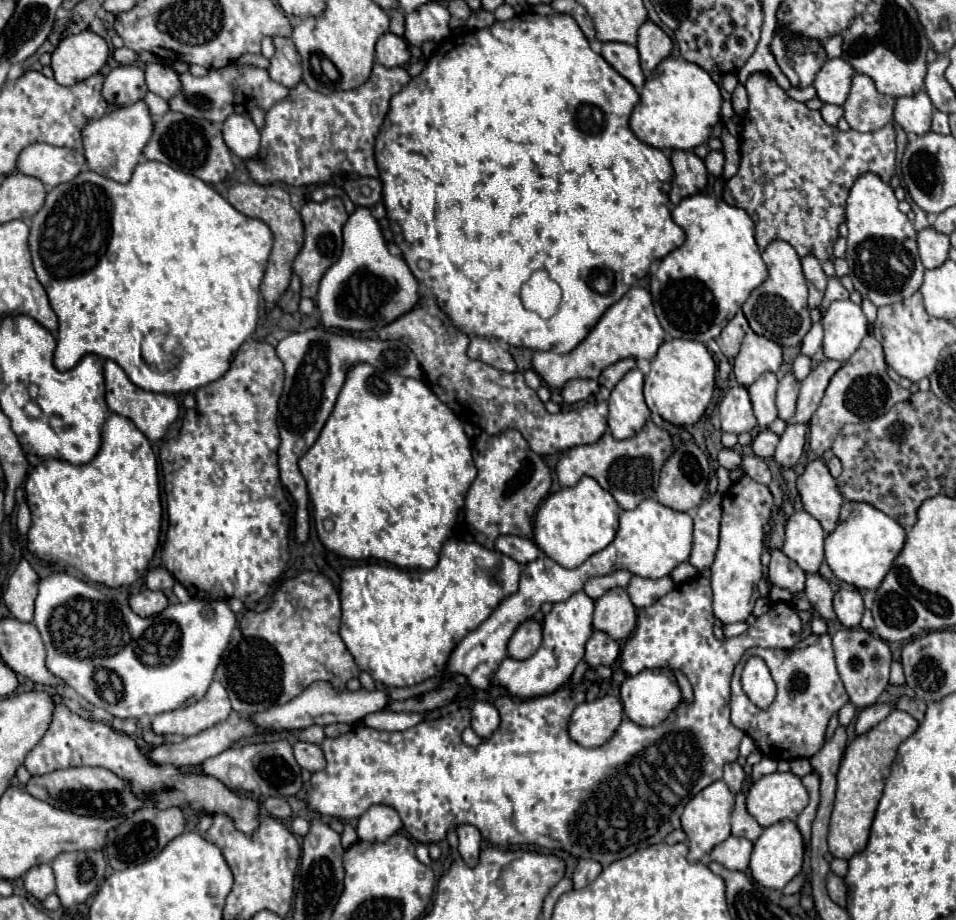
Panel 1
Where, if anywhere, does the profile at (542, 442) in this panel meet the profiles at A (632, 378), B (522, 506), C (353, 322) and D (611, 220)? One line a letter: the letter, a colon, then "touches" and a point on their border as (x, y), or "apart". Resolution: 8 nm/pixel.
A: touches (607, 415)
B: touches (521, 435)
C: touches (400, 315)
D: touches (446, 316)

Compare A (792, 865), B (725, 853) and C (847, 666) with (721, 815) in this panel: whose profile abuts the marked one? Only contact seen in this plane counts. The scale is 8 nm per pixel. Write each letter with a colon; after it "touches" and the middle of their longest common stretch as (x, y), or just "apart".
A: apart
B: touches (717, 844)
C: apart

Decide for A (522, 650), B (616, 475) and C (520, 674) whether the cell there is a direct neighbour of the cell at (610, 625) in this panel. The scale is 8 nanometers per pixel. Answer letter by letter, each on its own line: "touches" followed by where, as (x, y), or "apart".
A: apart
B: apart
C: touches (592, 615)

